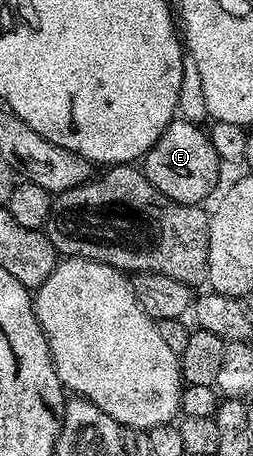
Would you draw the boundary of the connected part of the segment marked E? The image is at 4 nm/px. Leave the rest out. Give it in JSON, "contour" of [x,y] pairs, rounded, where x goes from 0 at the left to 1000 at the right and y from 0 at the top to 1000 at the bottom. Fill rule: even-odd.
{"contour":[[[719,257],[676,263],[636,300],[585,327],[557,351],[557,373],[581,395],[652,432],[704,445],[798,447],[866,401],[874,353],[842,327],[830,294],[791,272]],[[802,285],[802,287],[798,287]]]}

